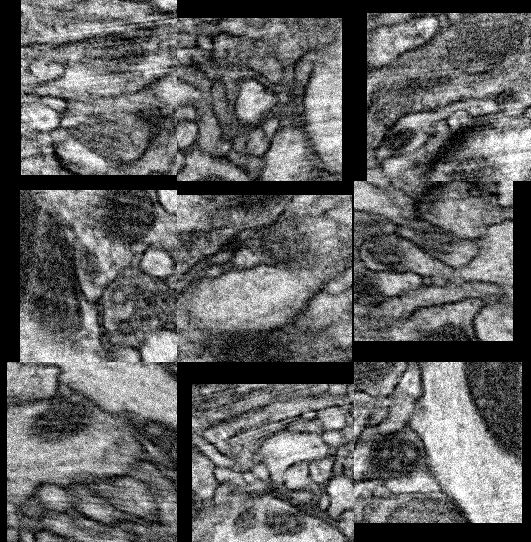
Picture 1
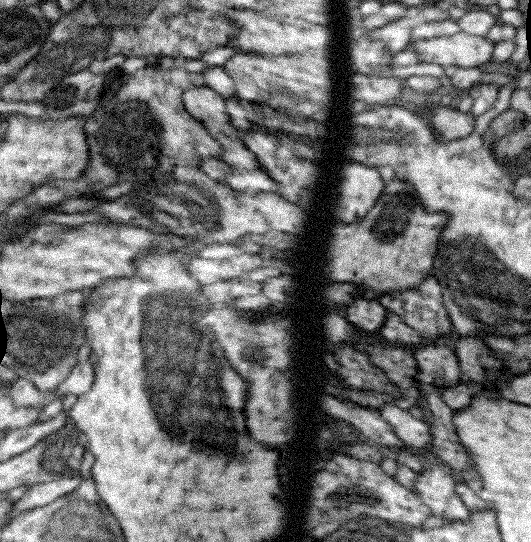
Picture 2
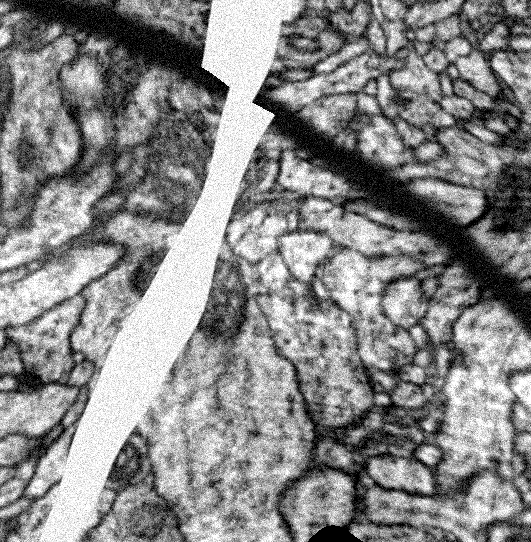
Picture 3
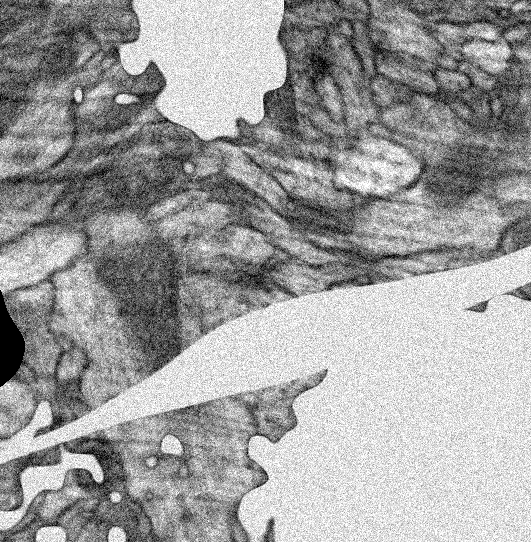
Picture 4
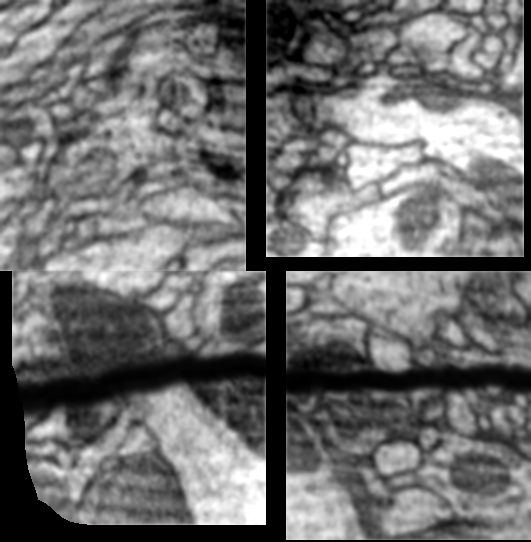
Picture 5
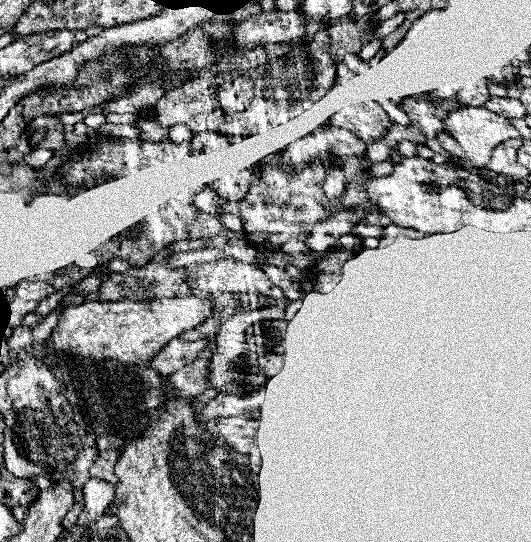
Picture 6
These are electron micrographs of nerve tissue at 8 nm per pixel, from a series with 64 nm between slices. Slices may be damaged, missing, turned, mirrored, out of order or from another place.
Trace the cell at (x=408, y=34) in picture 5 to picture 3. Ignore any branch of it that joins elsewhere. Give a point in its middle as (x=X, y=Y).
(x=478, y=73)

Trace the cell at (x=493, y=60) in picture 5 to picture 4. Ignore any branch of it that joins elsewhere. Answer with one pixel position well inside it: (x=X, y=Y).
(x=484, y=82)

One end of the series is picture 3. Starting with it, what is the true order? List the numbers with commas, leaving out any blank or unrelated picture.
3, 4, 2, 1, 6, 5

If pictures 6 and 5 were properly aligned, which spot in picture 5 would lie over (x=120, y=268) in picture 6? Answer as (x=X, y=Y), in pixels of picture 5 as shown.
(x=93, y=208)

